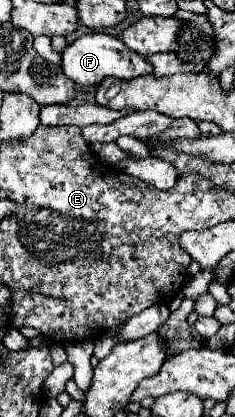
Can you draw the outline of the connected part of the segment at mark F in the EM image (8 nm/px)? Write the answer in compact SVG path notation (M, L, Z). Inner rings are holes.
M89 33L75 39L63 51L63 73L81 87L97 87L105 77L117 79L135 79L141 75L151 75L151 63L139 53L131 51L121 39L105 35L105 33Z

